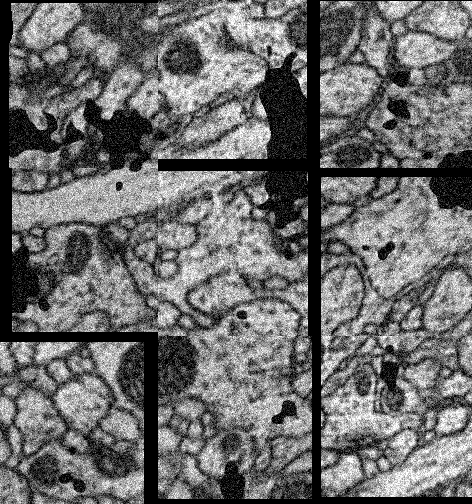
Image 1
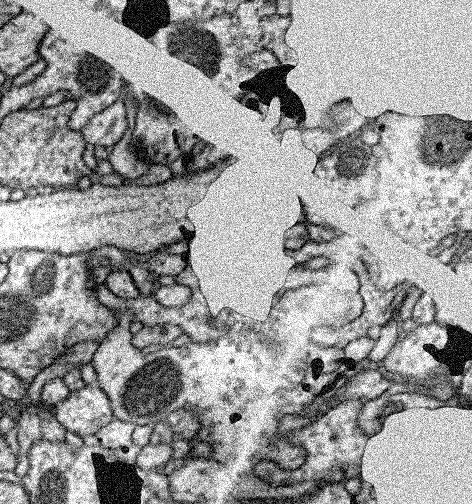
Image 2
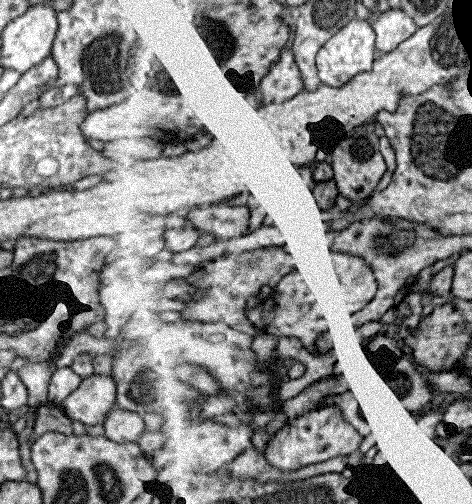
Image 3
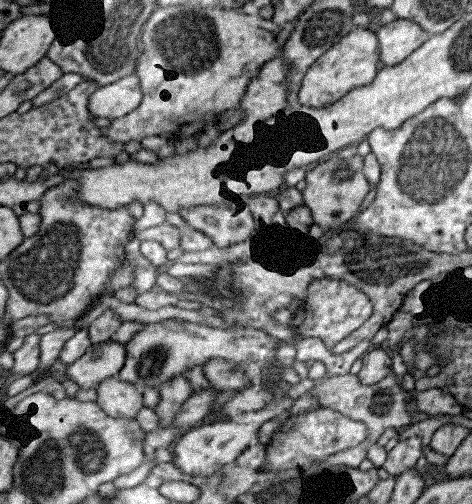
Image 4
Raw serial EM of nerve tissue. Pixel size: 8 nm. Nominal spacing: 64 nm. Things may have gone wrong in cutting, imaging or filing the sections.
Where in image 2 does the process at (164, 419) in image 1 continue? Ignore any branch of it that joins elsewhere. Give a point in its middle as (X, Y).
(141, 437)

